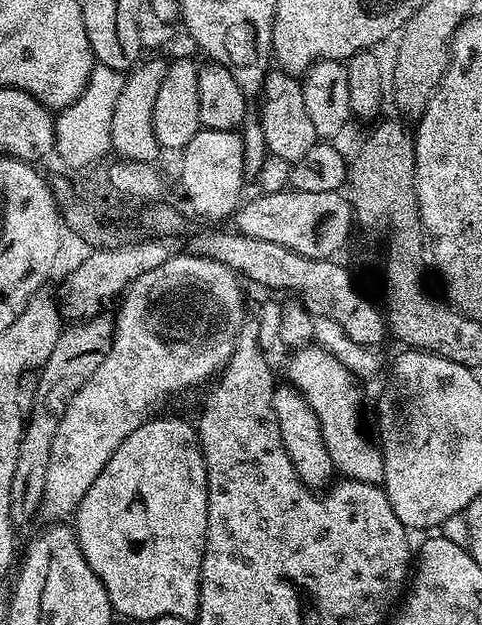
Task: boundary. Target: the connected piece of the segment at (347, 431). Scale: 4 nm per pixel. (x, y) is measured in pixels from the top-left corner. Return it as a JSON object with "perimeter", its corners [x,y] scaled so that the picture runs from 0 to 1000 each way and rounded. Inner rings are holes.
{"perimeter":[[[618,555],[598,574],[595,611],[631,632],[643,654],[666,677],[668,699],[695,752],[712,765],[741,766],[782,776],[797,771],[797,731],[782,710],[755,698],[747,685],[747,619],[741,602],[718,590],[674,555]]]}

